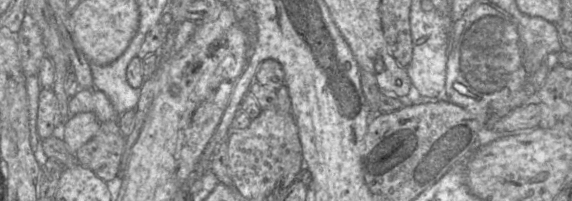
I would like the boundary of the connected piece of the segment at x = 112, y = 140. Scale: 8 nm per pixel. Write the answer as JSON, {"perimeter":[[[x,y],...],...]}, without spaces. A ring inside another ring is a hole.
{"perimeter":[[[118,120],[102,122],[92,139],[76,152],[76,158],[79,164],[108,183],[119,174],[124,144]]]}

